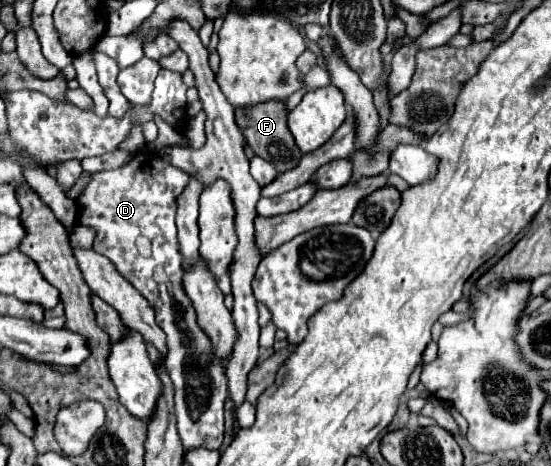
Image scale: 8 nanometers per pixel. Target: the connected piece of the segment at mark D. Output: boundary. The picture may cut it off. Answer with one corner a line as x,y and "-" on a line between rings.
139,152
133,160
117,170
97,172
89,176
87,186
83,188
81,196
75,200
79,208
77,224
95,230
93,250
97,254
107,256
117,272
131,282
139,294
151,304
157,316
157,324
167,334
167,348
169,354
165,358
167,372
175,386
175,418
177,418
177,432
183,442
183,450
193,450
197,446
205,446
207,450
219,450
223,444
223,404
227,398
227,376
225,368
219,364
219,358
211,352
211,344
207,336
195,322
195,310
191,300
183,290
183,268
181,256
177,250
177,228
175,228
175,212
177,212
177,196
187,188
191,176
175,166
169,166
159,158
159,154

